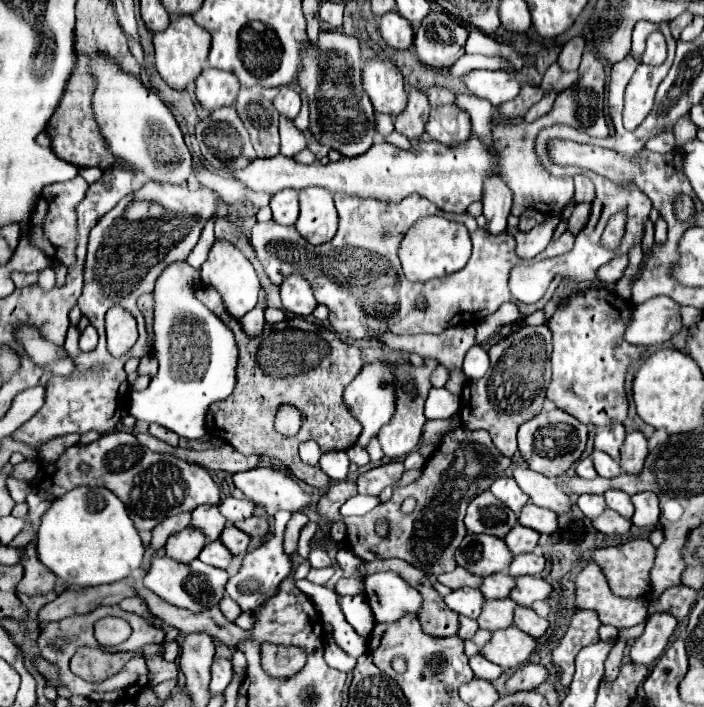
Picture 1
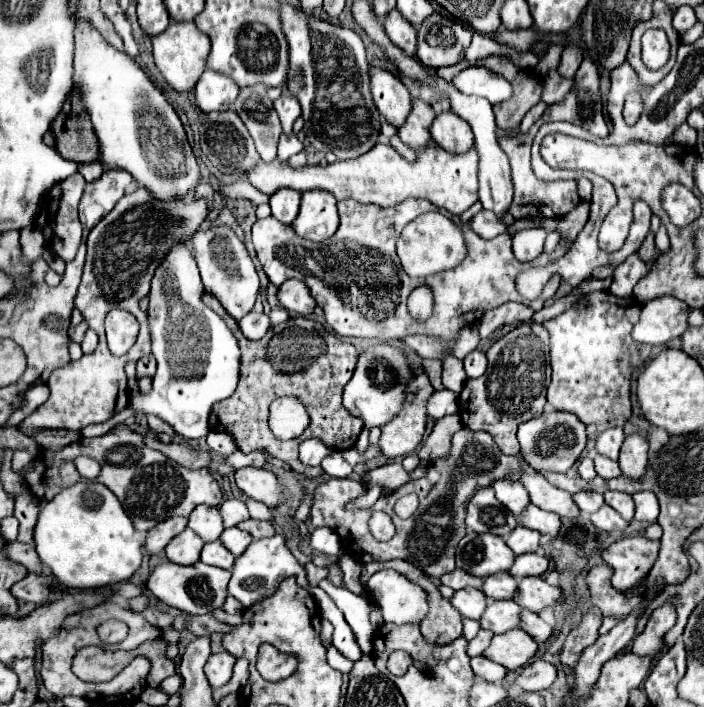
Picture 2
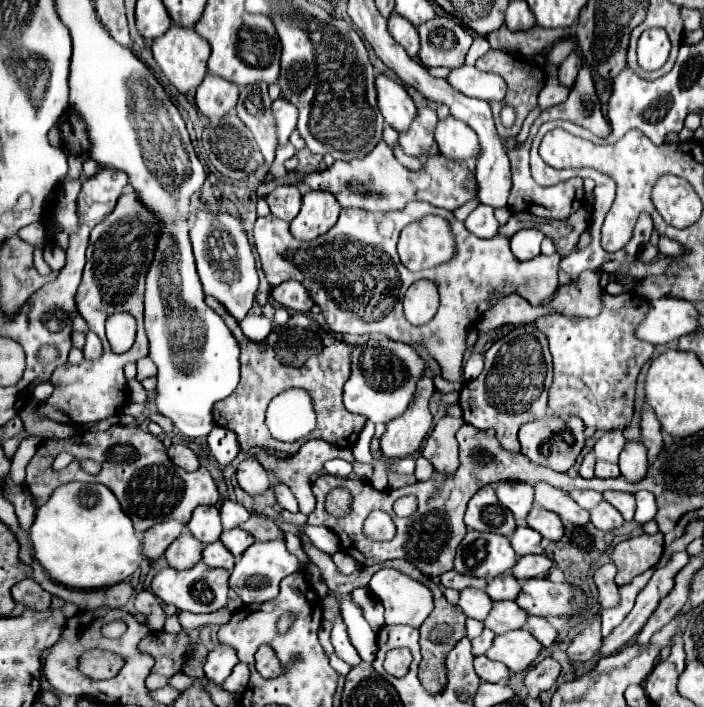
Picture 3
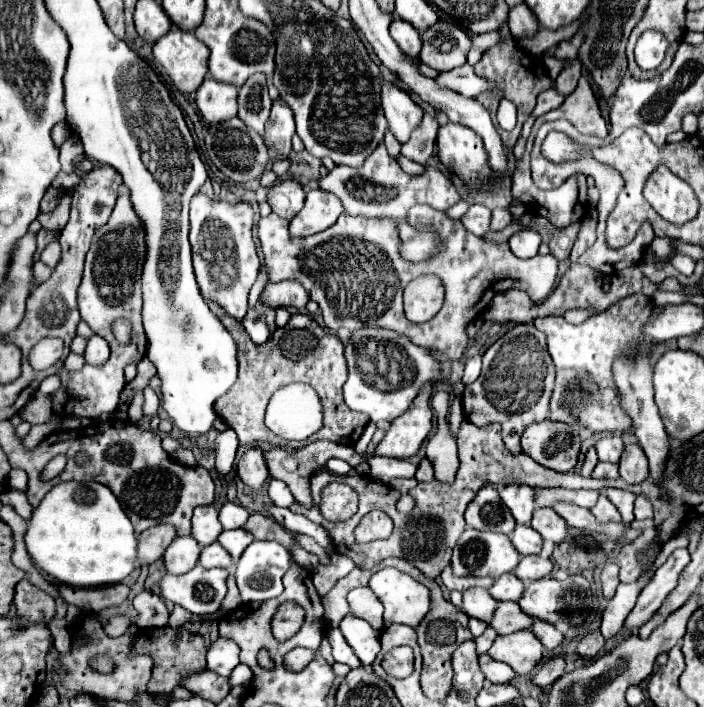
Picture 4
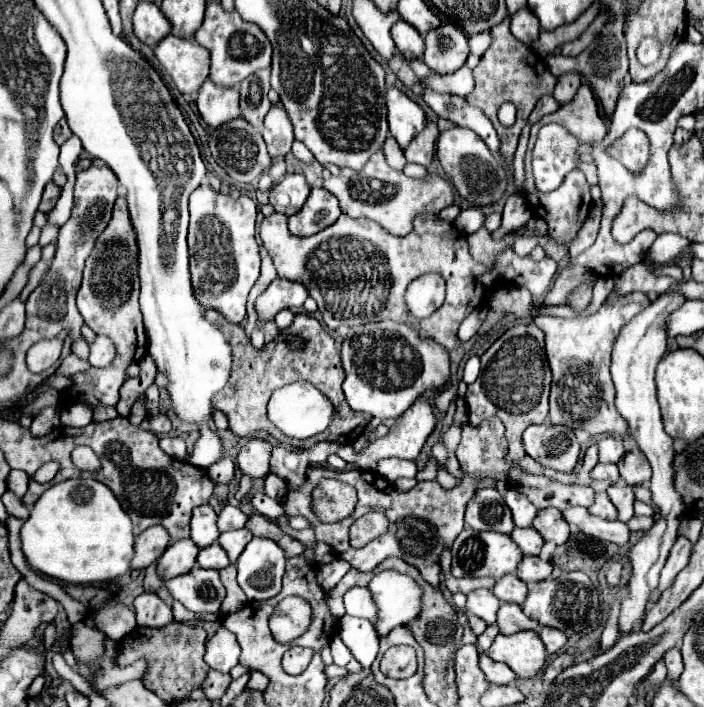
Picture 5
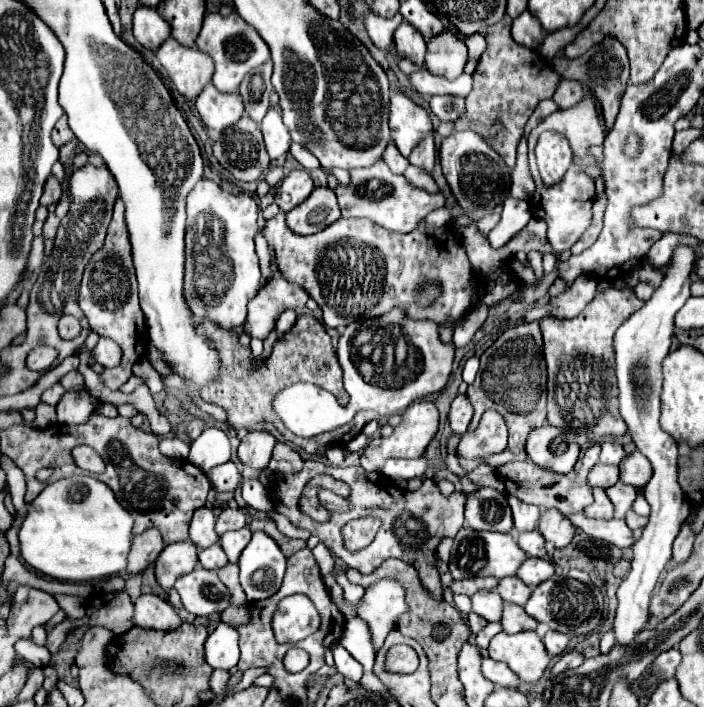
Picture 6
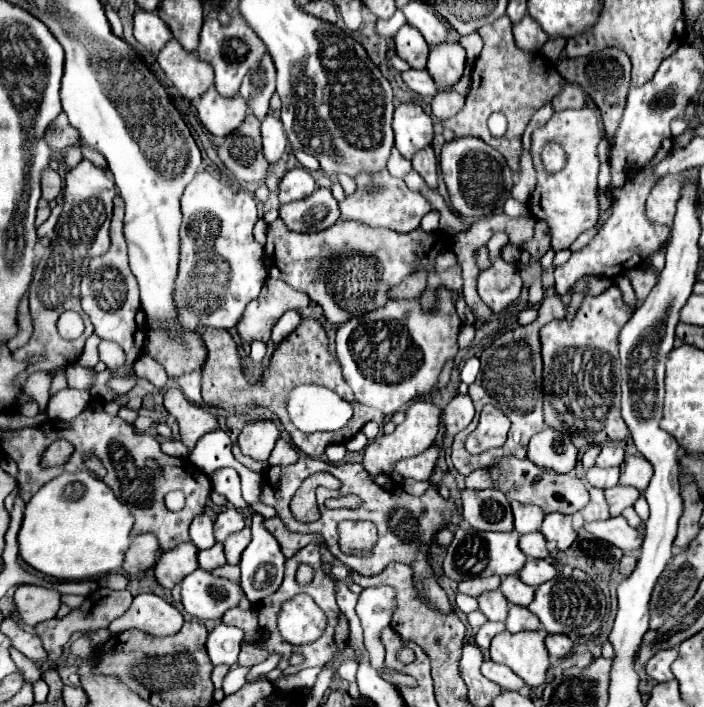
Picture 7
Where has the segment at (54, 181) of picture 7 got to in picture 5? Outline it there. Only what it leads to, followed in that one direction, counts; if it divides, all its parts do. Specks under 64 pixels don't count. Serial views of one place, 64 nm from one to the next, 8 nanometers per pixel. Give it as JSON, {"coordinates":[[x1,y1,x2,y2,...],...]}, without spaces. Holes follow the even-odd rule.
{"coordinates":[[50,182,46,188,44,188,44,196,42,196,42,202,40,202,40,212,44,212,44,214,48,214,52,208,54,208,54,204,56,204,56,200,60,198,60,188,54,184,54,182]]}

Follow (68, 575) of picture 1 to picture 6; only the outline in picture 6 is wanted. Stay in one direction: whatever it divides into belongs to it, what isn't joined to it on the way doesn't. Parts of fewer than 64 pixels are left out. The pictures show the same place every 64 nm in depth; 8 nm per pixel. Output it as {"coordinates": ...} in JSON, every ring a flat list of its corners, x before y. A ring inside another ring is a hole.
{"coordinates":[[70,476,48,484,30,504,20,526,20,554,42,574,64,582,90,582,110,578,126,570,126,558,132,544,132,516,120,506,114,492,92,476]]}

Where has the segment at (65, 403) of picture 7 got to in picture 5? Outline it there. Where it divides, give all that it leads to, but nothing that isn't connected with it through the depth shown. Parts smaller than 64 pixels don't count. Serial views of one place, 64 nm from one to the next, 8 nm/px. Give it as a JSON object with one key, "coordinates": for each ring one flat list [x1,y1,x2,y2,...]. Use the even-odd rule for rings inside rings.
{"coordinates":[[72,404,60,412,60,420,64,426,84,428,92,422,92,410,84,404]]}

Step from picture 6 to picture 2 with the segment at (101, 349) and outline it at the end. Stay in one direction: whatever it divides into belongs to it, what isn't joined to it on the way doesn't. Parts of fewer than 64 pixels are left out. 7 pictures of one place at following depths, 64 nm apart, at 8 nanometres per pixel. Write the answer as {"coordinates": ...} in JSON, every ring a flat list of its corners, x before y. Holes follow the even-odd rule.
{"coordinates":[[88,328,86,336,84,336,84,340,82,340,82,350,84,350,84,354,92,354,92,352,96,350,96,346,98,346,98,336,96,336,96,332,94,332,92,328]]}

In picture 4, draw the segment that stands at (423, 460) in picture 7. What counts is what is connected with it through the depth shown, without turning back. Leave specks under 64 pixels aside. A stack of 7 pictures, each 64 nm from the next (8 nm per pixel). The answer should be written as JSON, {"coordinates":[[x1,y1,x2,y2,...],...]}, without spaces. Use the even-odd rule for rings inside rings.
{"coordinates":[[372,456,368,460,370,464,370,476,378,484,388,484,390,478,410,478,412,476,412,462,410,460,394,460,394,458,382,458]]}

